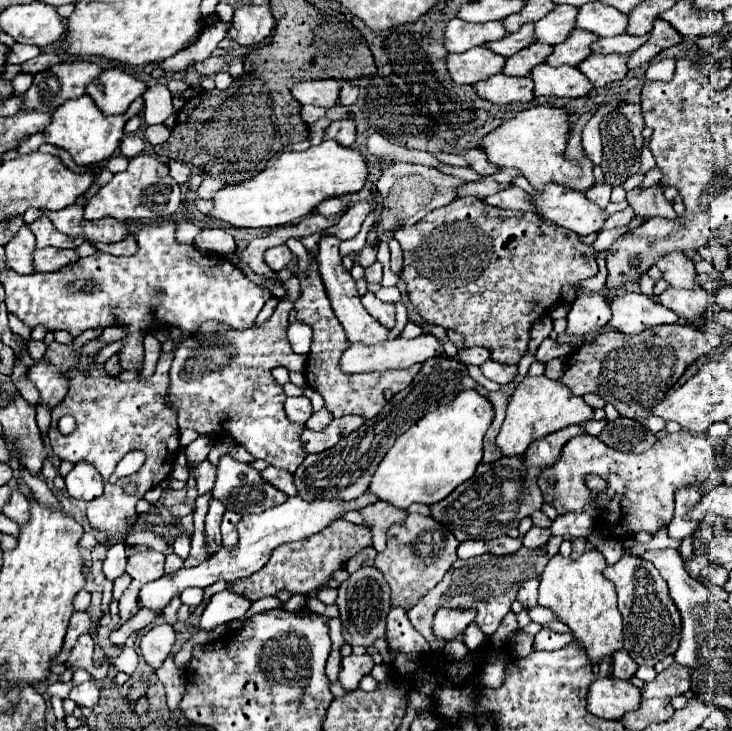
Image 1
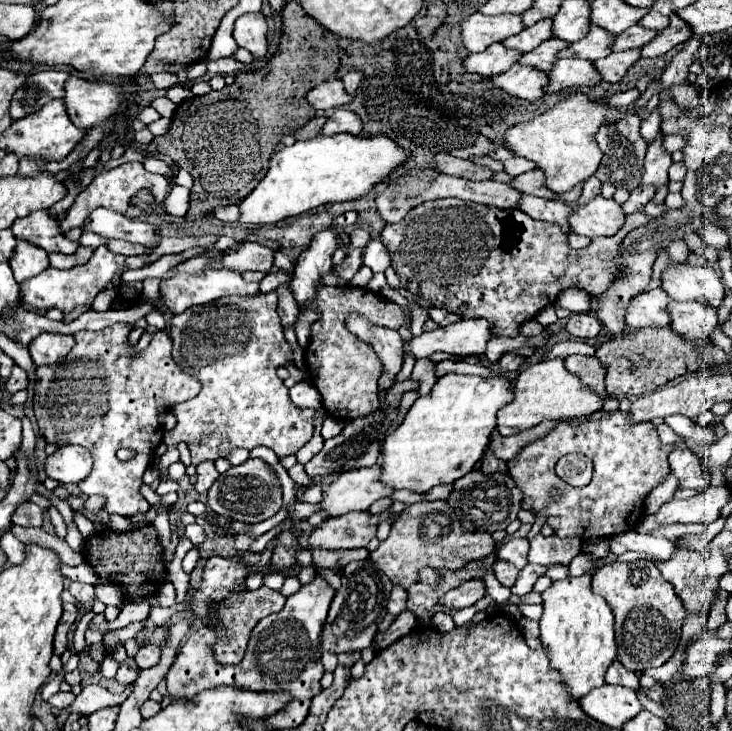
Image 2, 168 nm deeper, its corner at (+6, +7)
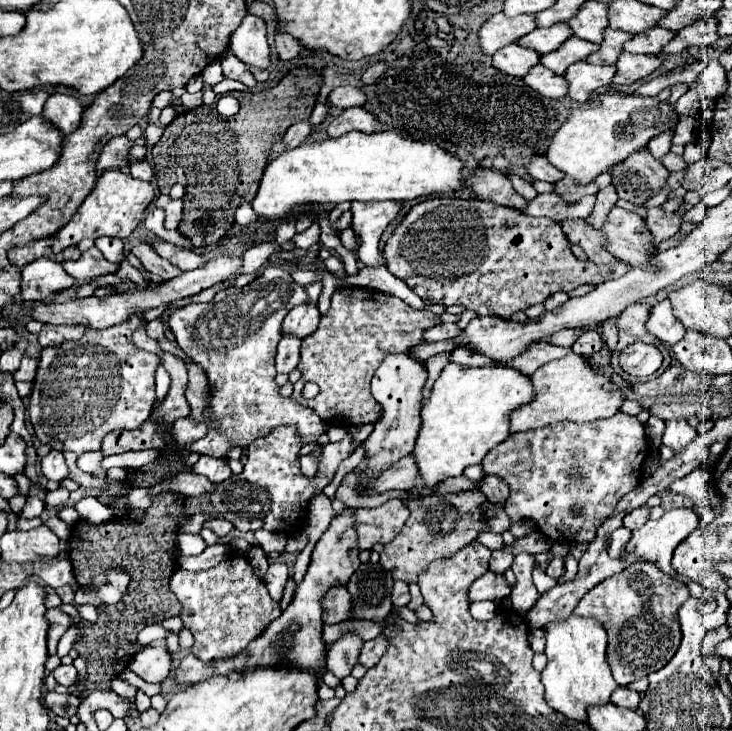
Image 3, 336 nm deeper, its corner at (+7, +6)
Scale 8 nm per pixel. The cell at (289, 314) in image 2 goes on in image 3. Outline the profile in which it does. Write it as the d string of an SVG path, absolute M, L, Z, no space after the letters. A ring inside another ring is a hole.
M293 336L283 338L279 342L279 350L277 350L277 372L279 374L289 374L291 370L297 368L299 346L301 346L301 340L295 340Z

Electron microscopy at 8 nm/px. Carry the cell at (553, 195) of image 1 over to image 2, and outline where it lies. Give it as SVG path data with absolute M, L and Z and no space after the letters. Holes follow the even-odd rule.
M598 195L588 203L578 205L570 213L568 223L578 235L586 235L590 239L600 235L610 237L624 225L624 213L614 199L604 199Z

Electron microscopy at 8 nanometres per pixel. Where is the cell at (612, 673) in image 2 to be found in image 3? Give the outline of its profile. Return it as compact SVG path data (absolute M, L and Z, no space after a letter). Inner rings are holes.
M619 686L615 692L613 692L613 696L611 696L611 702L615 704L615 706L621 706L621 708L629 708L629 710L633 710L633 708L639 708L639 692L633 692L633 690L629 690L629 688L625 688L625 686Z

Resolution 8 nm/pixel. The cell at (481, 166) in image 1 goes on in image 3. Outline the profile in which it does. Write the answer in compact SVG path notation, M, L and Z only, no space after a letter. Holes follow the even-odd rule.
M539 156L539 158L533 158L533 160L527 160L525 164L527 164L529 174L531 174L535 180L545 180L545 182L555 184L555 182L559 182L559 180L565 178L565 176L561 174L561 170L557 170L557 168L553 168L553 164L545 162L545 156Z

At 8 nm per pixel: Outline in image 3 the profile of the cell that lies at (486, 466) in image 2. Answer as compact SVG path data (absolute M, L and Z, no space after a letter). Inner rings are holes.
M485 476L481 492L489 498L491 504L499 504L499 506L505 506L505 502L509 498L507 484L501 478L497 478L497 476Z

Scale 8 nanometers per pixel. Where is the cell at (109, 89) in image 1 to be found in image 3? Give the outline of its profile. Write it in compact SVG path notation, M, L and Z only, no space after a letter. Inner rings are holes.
M57 92L49 96L49 102L45 102L45 110L41 112L45 122L49 120L51 126L57 126L63 134L71 134L81 124L83 108L79 100L69 92Z

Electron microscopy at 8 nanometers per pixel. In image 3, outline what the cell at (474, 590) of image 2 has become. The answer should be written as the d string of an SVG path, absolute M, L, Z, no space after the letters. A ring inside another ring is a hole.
M487 572L481 578L477 578L473 582L473 586L469 588L469 600L491 600L491 602L499 602L503 598L507 598L511 594L511 586L505 580L505 574L493 574Z

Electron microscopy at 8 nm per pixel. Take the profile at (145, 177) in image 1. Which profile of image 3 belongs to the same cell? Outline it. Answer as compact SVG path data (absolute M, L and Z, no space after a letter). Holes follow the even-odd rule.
M107 170L97 178L97 186L91 190L91 194L85 198L85 202L79 206L77 214L71 218L71 222L61 228L51 244L51 250L59 254L67 246L77 246L83 238L99 238L99 236L109 236L109 238L119 238L125 240L137 224L143 220L147 206L153 202L157 194L157 188L151 182L135 180L129 174L123 174L119 170Z

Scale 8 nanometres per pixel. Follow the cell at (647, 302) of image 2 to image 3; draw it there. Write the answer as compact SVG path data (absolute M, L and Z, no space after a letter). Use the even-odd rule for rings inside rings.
M663 300L657 306L653 306L649 322L647 322L647 330L655 334L665 346L675 346L685 334L685 328L673 316L673 308L669 300Z

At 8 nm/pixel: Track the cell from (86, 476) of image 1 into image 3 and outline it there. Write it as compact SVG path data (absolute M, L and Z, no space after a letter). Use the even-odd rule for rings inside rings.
M51 450L45 458L41 458L41 470L47 480L57 480L57 482L65 480L67 478L67 464L65 464L63 452Z

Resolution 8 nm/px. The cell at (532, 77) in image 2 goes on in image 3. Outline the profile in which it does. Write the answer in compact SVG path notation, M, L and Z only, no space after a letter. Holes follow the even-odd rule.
M535 66L525 78L525 84L533 90L537 90L541 96L547 98L563 98L567 96L567 82L563 76L553 74L549 68L545 66Z

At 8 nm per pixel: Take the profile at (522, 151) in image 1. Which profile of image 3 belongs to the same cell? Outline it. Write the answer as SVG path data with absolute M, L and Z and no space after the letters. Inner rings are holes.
M605 94L599 96L597 106L579 108L569 116L569 120L551 138L545 158L579 184L589 184L613 164L623 162L629 154L645 148L651 138L673 128L677 122L679 116L669 100L659 102L657 98L645 96Z

